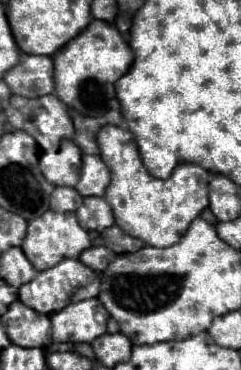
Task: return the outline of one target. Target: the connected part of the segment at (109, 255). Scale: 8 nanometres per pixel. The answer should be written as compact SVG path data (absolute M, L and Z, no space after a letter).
M99 246L99 248L87 248L85 252L81 252L81 256L79 256L79 260L85 264L85 266L89 266L89 268L93 268L95 272L103 272L113 260L115 260L115 252L113 250L109 250L109 248L105 248L105 246Z

